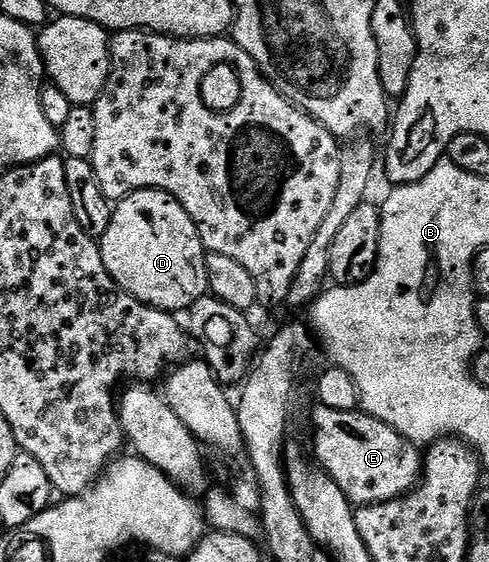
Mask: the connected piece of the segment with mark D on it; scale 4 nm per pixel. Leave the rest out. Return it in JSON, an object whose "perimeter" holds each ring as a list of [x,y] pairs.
{"perimeter":[[[142,188],[117,201],[108,230],[100,237],[100,247],[110,277],[147,308],[182,314],[207,295],[206,247],[184,206],[167,192]]]}

